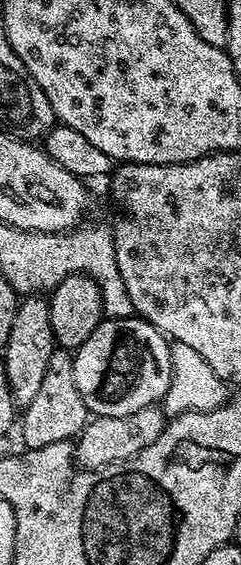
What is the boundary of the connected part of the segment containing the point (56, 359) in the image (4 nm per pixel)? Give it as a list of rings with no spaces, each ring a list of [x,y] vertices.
[[[56,349],[48,357],[48,366],[36,397],[25,407],[20,415],[20,426],[26,448],[40,449],[40,445],[52,445],[52,441],[77,440],[88,422],[88,412],[80,389],[76,389],[74,376],[74,357],[69,350]]]

